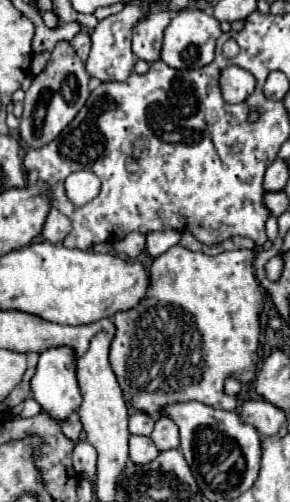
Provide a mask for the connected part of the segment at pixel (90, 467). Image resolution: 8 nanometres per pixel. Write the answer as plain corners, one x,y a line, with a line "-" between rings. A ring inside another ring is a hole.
80,441
74,449
72,461
74,461
76,473
82,479
92,481
96,477
96,449
92,445
88,445
86,441

